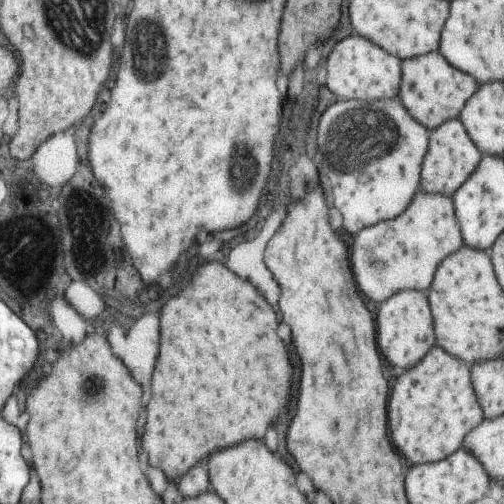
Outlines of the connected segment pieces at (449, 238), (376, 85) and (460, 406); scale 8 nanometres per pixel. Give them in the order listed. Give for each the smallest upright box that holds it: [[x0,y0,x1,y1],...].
[[350,188,464,304],[326,36,402,102],[390,345,484,464]]

